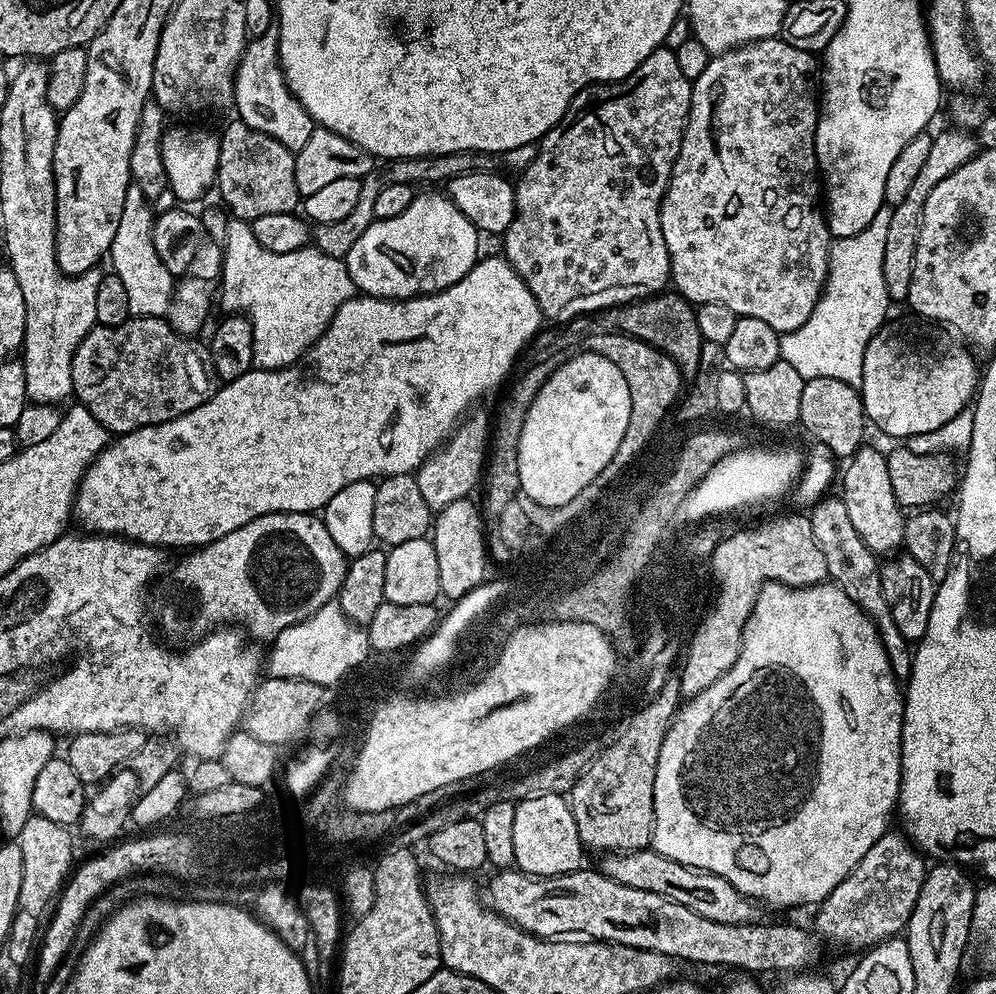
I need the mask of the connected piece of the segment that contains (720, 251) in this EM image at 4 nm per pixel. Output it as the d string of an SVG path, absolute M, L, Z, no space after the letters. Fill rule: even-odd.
M773 38L756 40L752 44L743 44L741 48L732 48L728 52L713 55L706 70L692 81L692 101L690 114L684 127L684 137L678 150L678 158L672 167L668 189L664 201L660 203L660 221L662 234L666 238L666 250L670 258L671 283L675 291L693 305L706 302L722 302L730 306L734 314L758 318L774 326L781 334L798 330L810 318L814 306L824 291L824 279L828 276L828 250L830 233L825 213L822 211L822 184L818 179L816 162L816 122L818 119L818 60L813 53L798 50L785 40Z

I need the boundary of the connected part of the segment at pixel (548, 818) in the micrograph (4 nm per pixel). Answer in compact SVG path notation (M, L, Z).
M563 795L530 796L516 804L514 858L517 869L530 876L561 876L577 871L584 855L578 826L574 826L574 814Z

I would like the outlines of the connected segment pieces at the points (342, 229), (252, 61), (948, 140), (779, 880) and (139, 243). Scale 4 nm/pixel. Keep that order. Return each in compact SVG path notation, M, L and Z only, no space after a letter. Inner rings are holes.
M458 150L457 152L447 152L437 156L411 156L405 160L390 160L381 163L379 166L373 167L372 171L367 172L360 180L358 202L354 206L354 210L350 210L350 214L346 214L346 218L342 218L338 222L326 222L325 224L315 225L314 246L322 254L330 254L341 258L347 257L348 251L354 246L354 242L358 242L358 238L362 238L362 234L366 234L366 230L372 225L374 202L378 199L378 194L382 194L382 190L386 186L398 186L399 184L420 186L423 180L428 183L425 185L440 186L449 180L458 178L462 174L495 172L497 168L497 153L471 152L470 150Z
M275 31L257 40L249 39L244 45L240 65L236 67L234 112L243 124L282 142L293 153L302 150L310 139L314 121L284 81L284 71L280 69L280 37Z
M951 130L952 132L935 133L932 136L932 145L930 146L930 155L926 158L922 170L914 177L914 182L910 185L910 191L906 193L906 198L898 202L892 208L892 217L890 218L890 230L886 230L886 250L882 253L882 274L886 282L889 301L900 302L907 301L908 291L910 290L910 278L914 270L914 250L918 242L920 233L920 219L926 206L926 198L930 198L930 190L942 182L958 166L962 166L971 156L975 156L978 151L975 135L969 134L964 130Z
M769 582L756 593L756 601L752 604L752 614L744 623L744 635L740 646L740 656L734 661L730 670L726 670L719 680L710 682L708 688L698 693L697 696L689 696L679 705L681 715L688 714L688 720L680 721L680 718L673 719L664 733L662 748L658 750L656 762L656 773L654 774L654 812L652 814L652 838L651 847L655 848L658 854L666 858L674 858L674 862L682 862L691 868L701 868L704 872L713 872L722 878L730 881L743 896L751 896L757 901L768 904L812 904L819 905L838 886L838 882L846 879L858 866L862 854L874 846L879 836L884 835L889 827L888 815L893 815L894 807L897 805L900 796L900 727L904 721L904 702L898 681L892 674L892 667L888 662L888 656L884 653L884 647L880 641L880 635L876 629L876 623L867 616L856 603L854 603L841 588L831 582L818 584L805 584L803 588L790 588L787 584Z
M133 182L128 186L126 202L122 202L122 218L118 221L118 230L114 233L114 242L110 249L111 271L126 286L129 299L128 310L132 316L158 316L167 309L174 291L174 276L168 267L158 258L150 239L154 223L153 205L142 194L139 184Z

